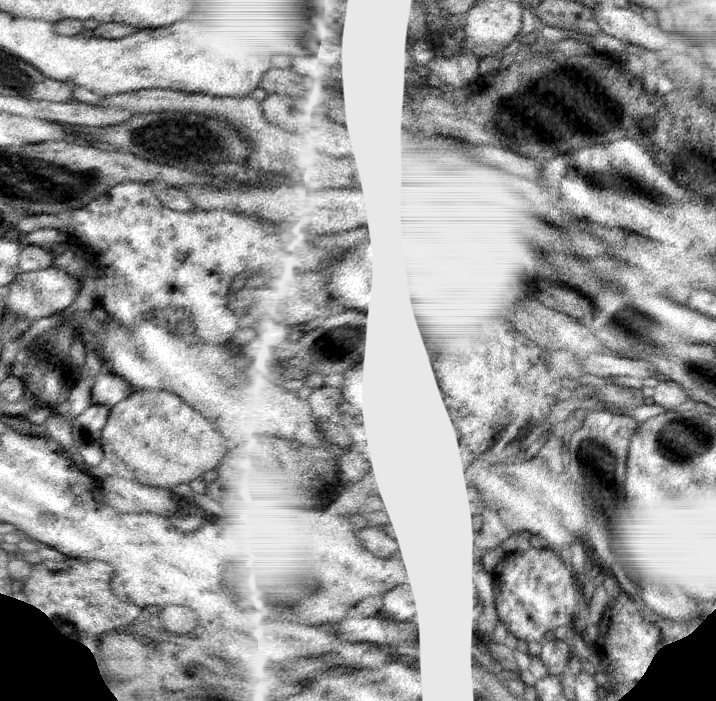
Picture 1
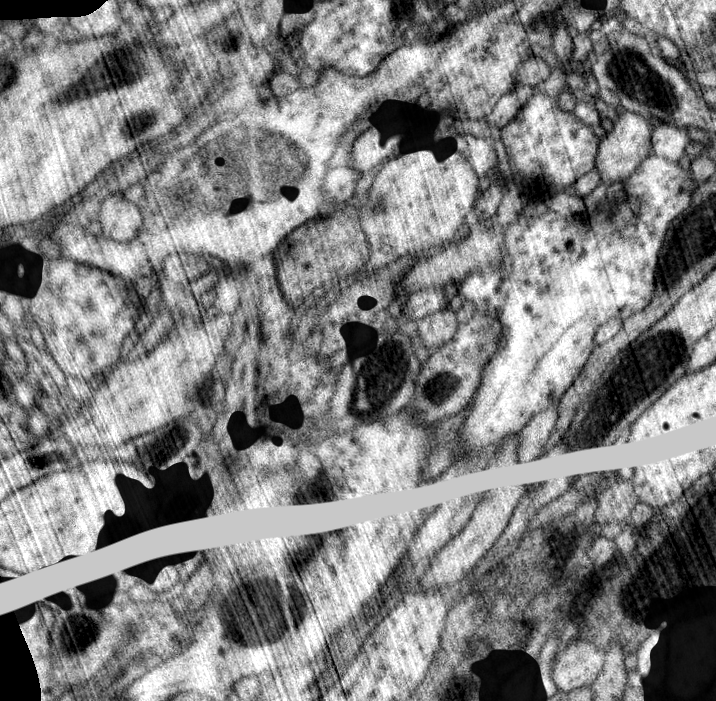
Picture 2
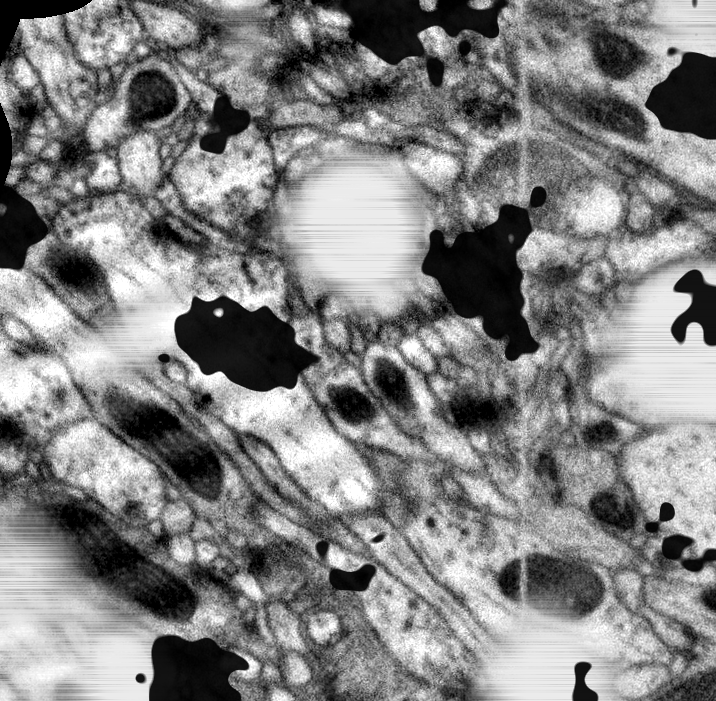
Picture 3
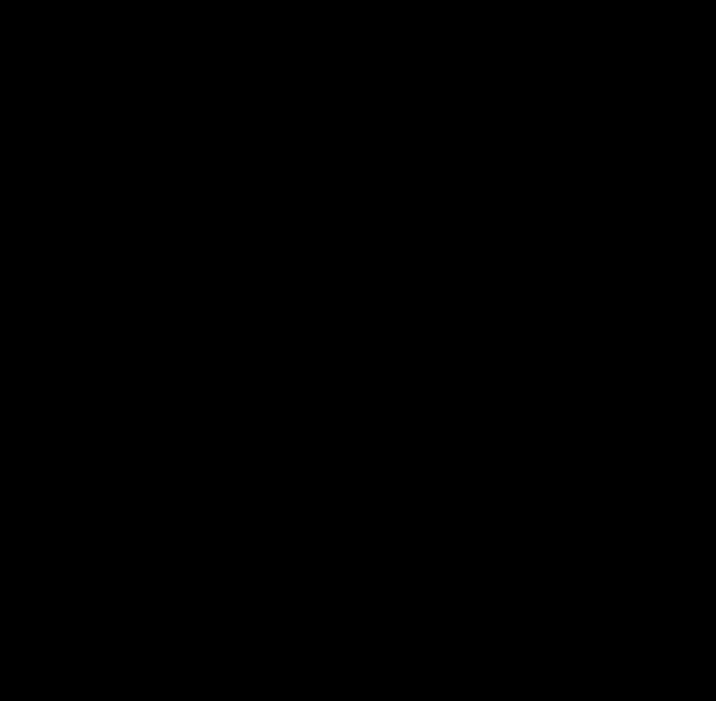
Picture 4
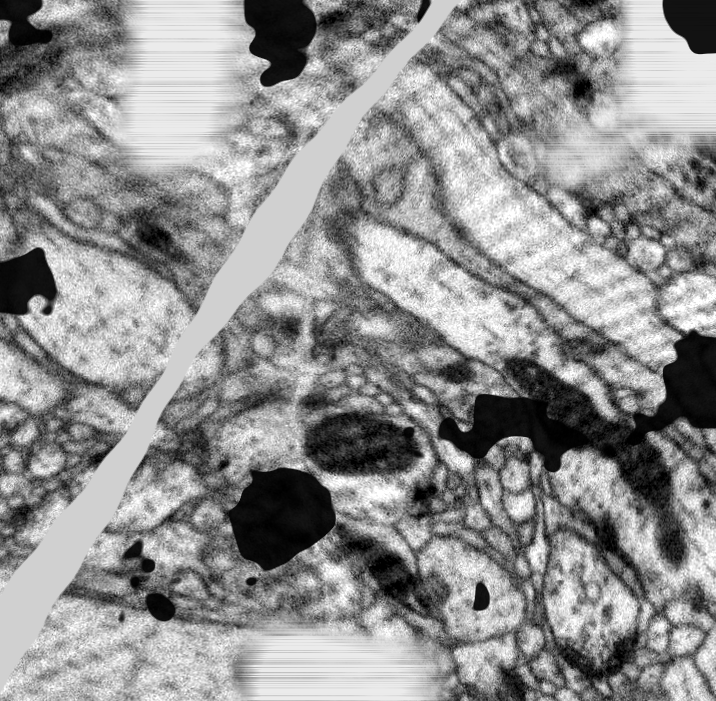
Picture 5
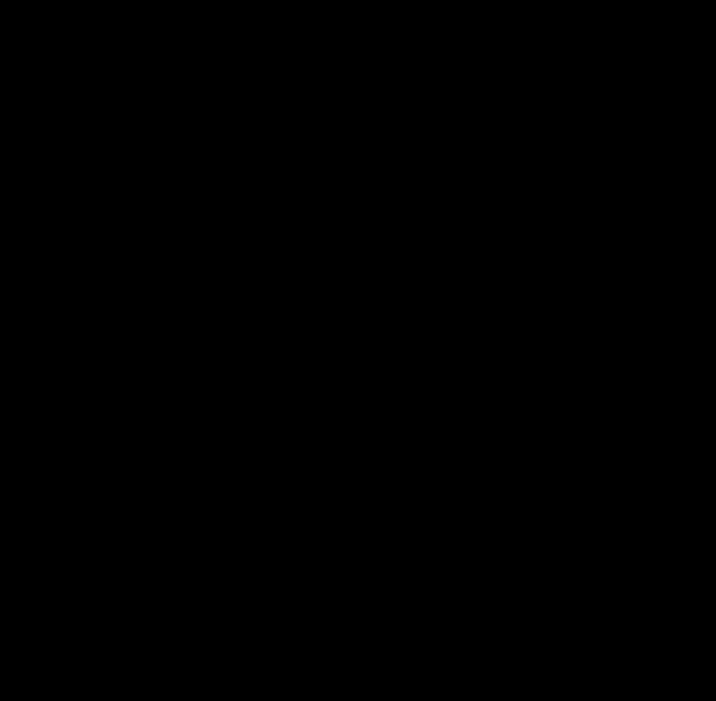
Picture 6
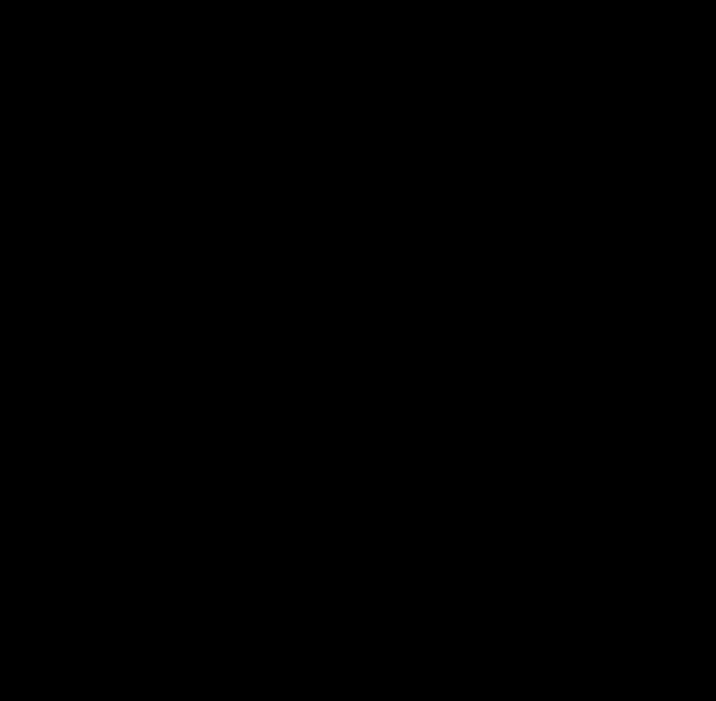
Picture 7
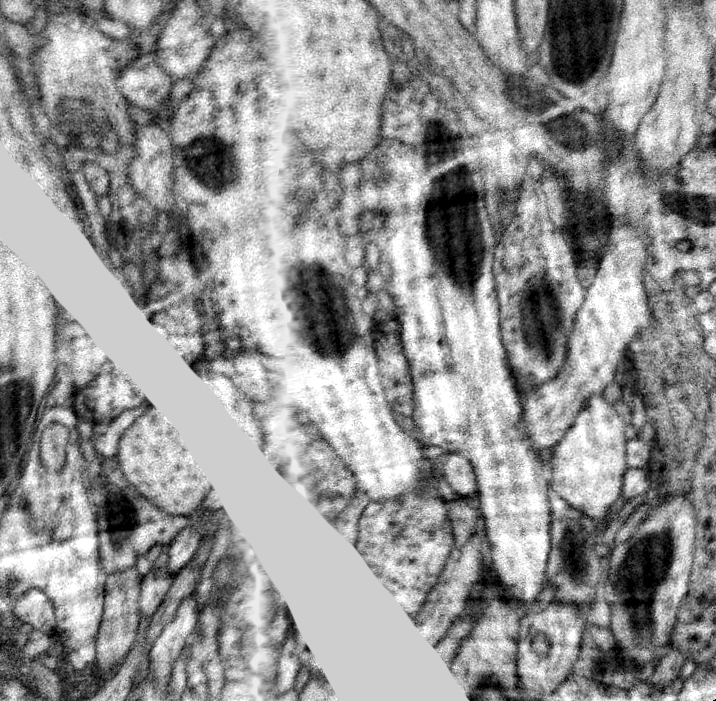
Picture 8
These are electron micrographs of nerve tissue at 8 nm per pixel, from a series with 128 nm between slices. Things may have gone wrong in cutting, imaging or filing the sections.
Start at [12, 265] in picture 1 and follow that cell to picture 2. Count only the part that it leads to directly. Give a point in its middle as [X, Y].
[670, 142]

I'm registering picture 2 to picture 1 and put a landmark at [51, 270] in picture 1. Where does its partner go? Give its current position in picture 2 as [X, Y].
[627, 188]

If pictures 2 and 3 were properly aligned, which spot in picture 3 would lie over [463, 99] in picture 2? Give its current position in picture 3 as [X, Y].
[312, 118]

